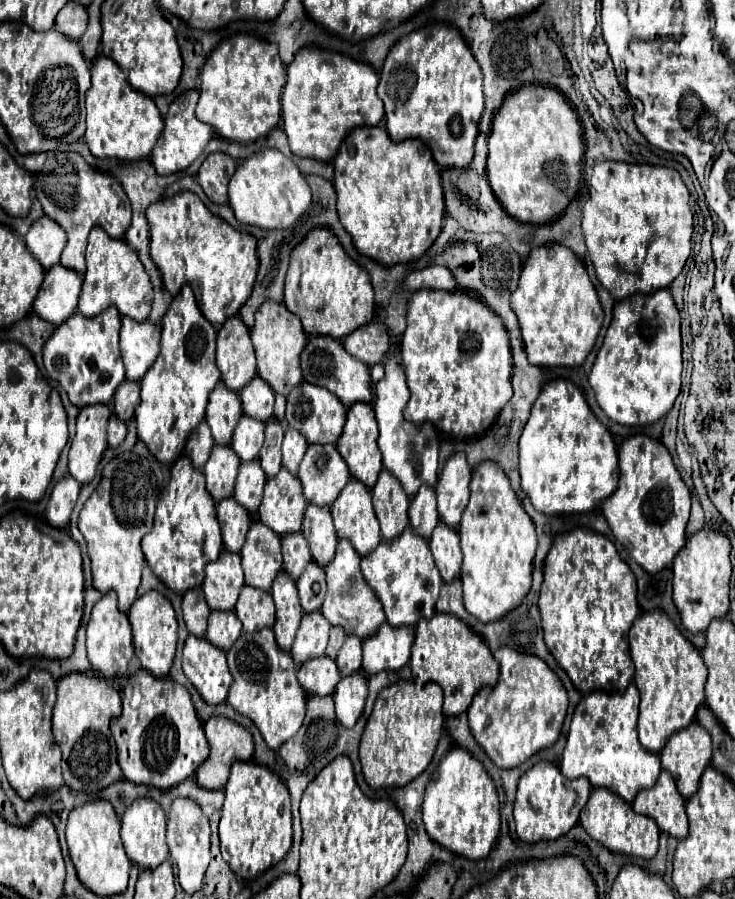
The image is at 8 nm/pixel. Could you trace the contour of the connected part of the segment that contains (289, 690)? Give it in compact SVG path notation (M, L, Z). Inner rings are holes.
M263 629L257 633L243 633L227 651L227 663L233 675L227 703L257 725L271 749L279 749L299 731L307 703L307 693L297 681L297 667L291 655L279 649L273 629Z

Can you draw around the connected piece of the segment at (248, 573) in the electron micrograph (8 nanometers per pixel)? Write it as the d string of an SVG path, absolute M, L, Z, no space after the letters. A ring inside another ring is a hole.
M255 521L241 549L241 565L247 585L269 591L275 575L281 571L281 537Z

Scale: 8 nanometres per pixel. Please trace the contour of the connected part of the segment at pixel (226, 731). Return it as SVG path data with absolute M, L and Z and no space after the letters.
M217 715L207 719L203 723L203 729L205 729L211 751L209 751L209 757L205 759L205 763L201 763L197 767L195 779L205 789L223 789L225 783L227 783L233 761L237 761L237 759L251 761L253 759L253 735L243 725L239 725L239 723L235 723L235 721L227 719L227 717L217 717Z

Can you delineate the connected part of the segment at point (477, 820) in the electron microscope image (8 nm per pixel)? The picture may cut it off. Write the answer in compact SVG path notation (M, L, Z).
M453 747L439 763L425 799L423 823L429 837L441 847L467 859L483 859L489 855L499 835L499 799L485 767L463 747Z

